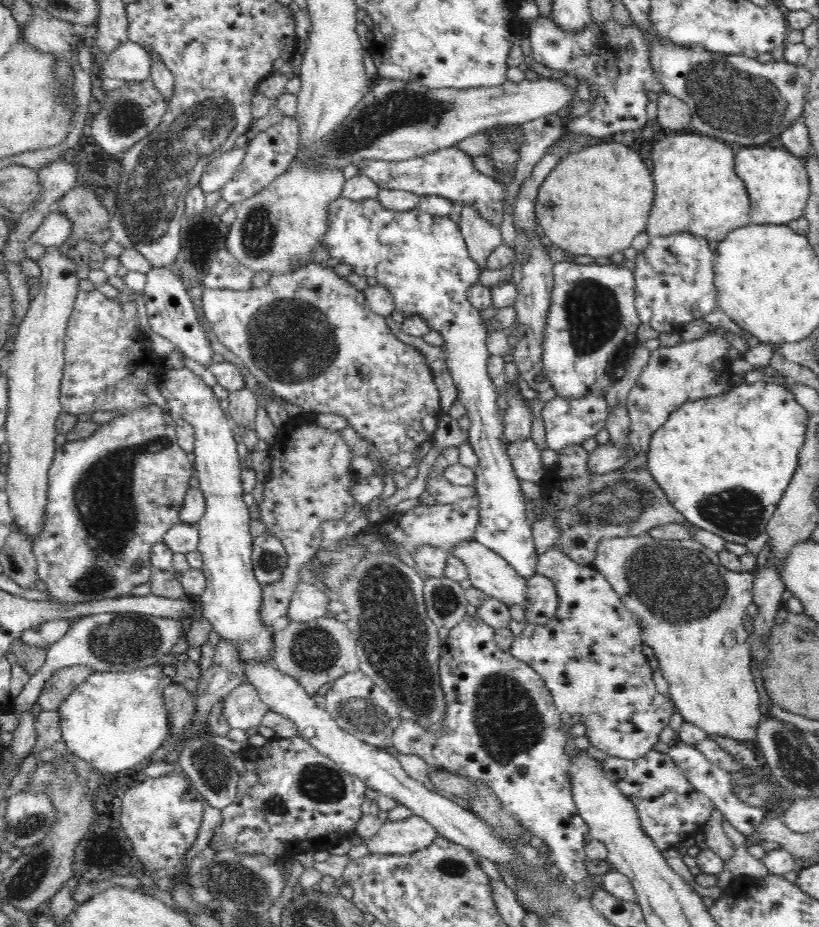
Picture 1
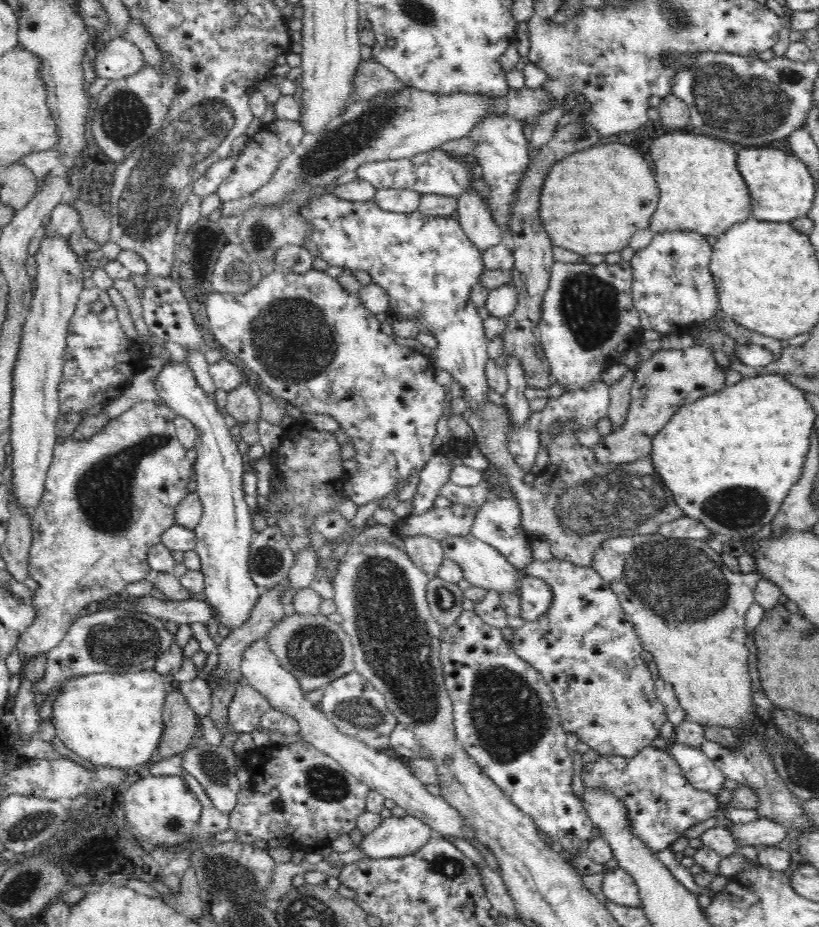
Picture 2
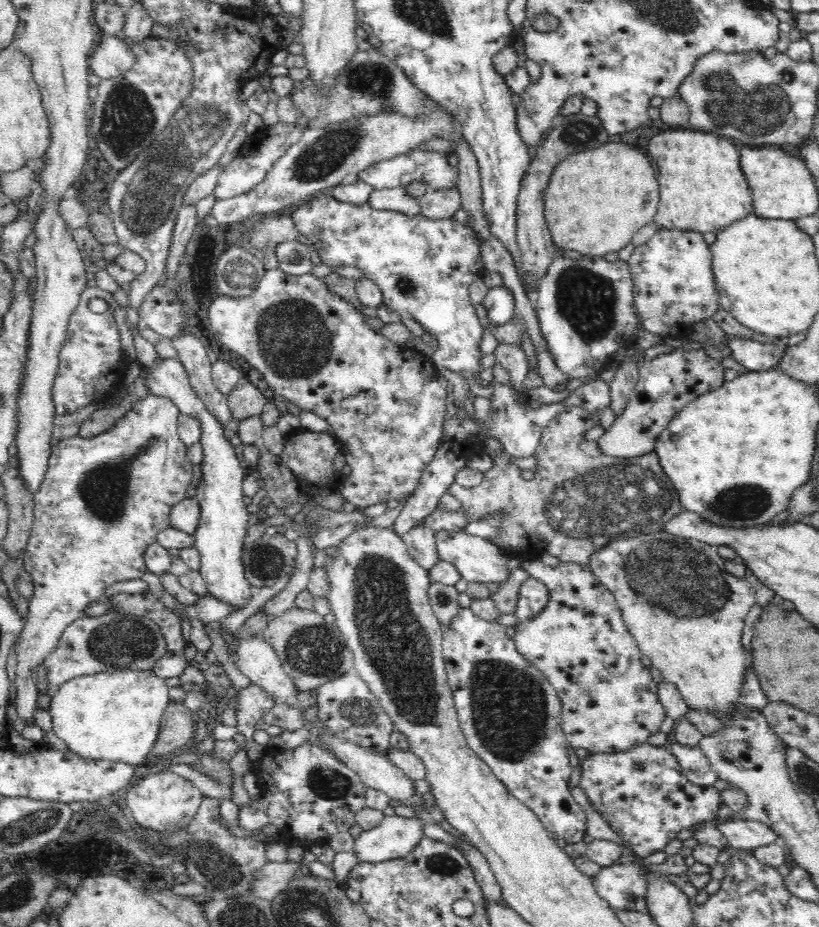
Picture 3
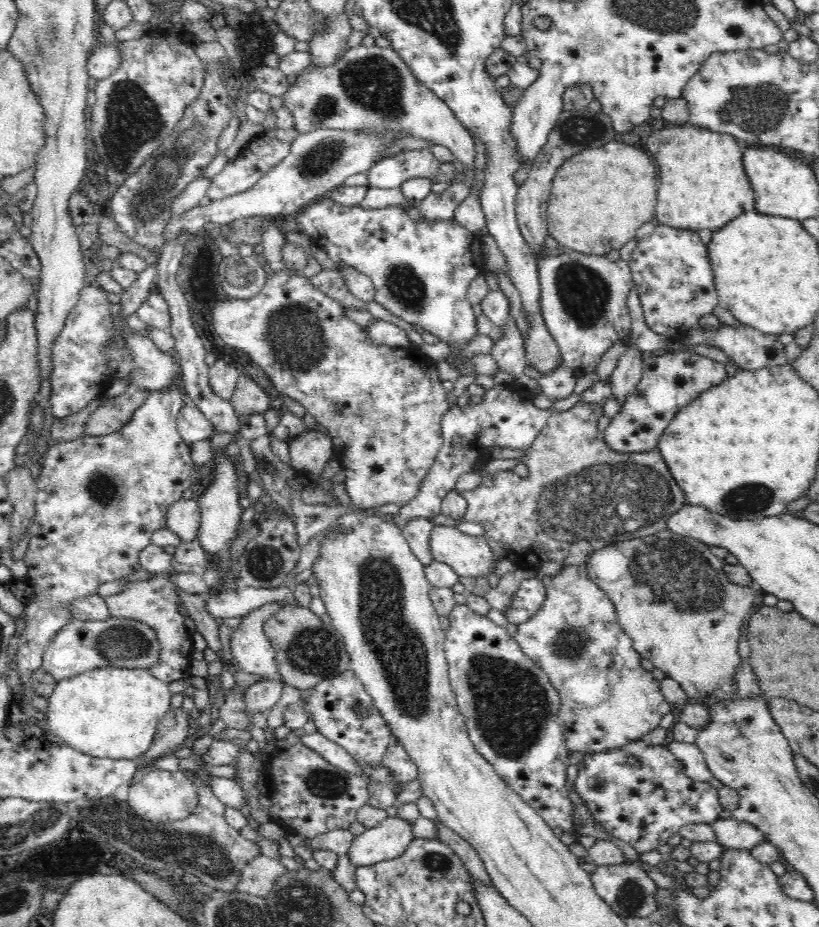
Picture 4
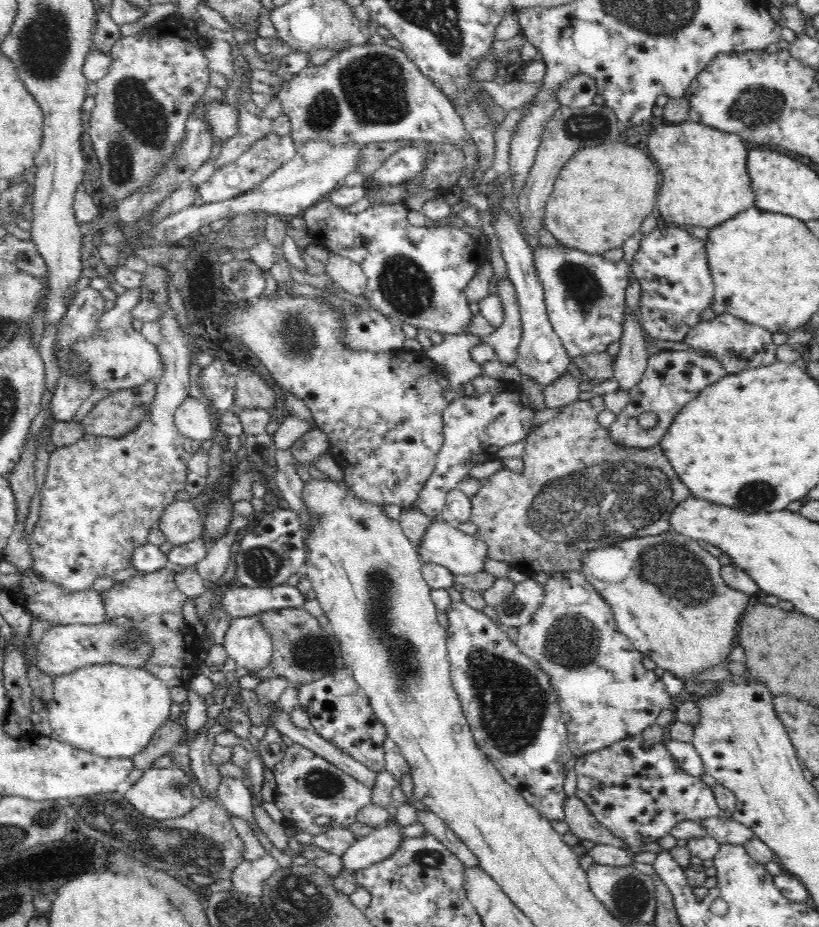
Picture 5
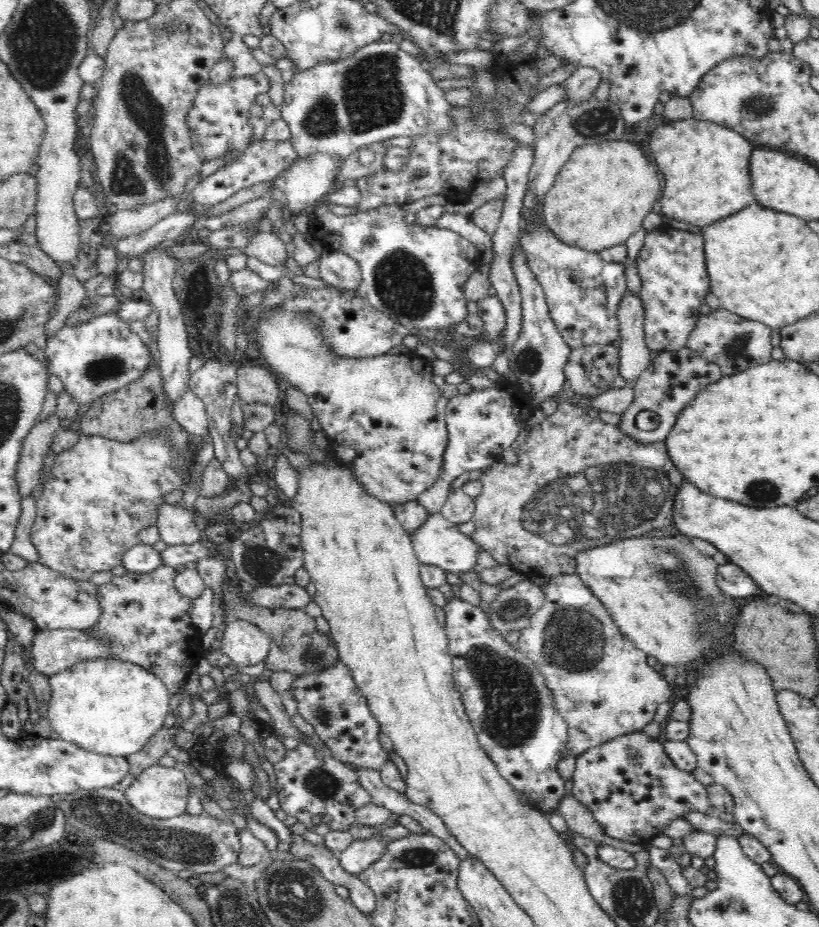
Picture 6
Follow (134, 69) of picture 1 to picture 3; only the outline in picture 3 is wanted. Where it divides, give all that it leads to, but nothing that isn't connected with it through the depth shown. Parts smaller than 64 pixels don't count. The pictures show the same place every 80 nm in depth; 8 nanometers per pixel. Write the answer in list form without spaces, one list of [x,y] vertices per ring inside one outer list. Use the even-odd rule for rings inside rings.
[[[104,35],[90,59],[89,68],[101,80],[116,79],[138,62],[133,45],[122,35]]]

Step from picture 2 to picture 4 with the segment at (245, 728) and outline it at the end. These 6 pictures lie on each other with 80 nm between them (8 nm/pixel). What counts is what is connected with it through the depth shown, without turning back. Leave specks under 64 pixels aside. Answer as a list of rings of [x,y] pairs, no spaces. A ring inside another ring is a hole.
[[[257,681],[250,685],[243,694],[246,703],[247,727],[246,731],[254,727],[252,720],[254,714],[270,712],[281,698],[283,693],[282,683],[270,681]]]

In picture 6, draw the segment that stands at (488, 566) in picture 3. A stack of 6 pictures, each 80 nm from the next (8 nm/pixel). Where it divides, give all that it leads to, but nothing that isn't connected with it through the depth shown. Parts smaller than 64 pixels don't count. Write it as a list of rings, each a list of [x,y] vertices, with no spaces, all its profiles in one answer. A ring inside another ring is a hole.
[[[441,513],[429,515],[426,524],[420,530],[416,530],[411,538],[421,564],[433,564],[443,568],[446,572],[459,575],[474,571],[478,566],[476,560],[482,548],[474,542],[471,536],[463,534],[456,524],[445,520]]]

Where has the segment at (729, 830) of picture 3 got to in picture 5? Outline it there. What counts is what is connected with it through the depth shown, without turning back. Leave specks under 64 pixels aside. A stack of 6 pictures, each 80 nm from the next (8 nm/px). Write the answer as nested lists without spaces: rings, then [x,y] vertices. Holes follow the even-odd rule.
[[[712,817],[701,822],[707,834],[713,836],[720,844],[744,845],[750,842],[755,832],[745,824],[731,818]]]

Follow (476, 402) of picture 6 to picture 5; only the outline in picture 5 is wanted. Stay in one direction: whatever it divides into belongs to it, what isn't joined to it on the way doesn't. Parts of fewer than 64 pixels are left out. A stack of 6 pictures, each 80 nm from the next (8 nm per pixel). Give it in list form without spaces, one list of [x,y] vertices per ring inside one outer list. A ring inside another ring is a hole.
[[[499,385],[482,395],[459,396],[448,403],[443,412],[444,442],[435,470],[419,493],[418,499],[408,509],[416,509],[436,520],[445,507],[447,495],[457,489],[466,475],[471,474],[474,466],[495,460],[499,448],[526,441],[534,428],[532,425],[536,411],[533,412],[532,408],[526,410],[521,402],[519,389]]]

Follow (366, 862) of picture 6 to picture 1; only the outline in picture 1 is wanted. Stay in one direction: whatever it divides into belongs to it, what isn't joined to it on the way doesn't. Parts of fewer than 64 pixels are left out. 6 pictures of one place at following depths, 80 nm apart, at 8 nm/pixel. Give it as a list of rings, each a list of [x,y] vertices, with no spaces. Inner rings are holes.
[[[411,815],[401,821],[386,821],[368,840],[372,854],[408,854],[430,846],[439,832],[422,816]]]

